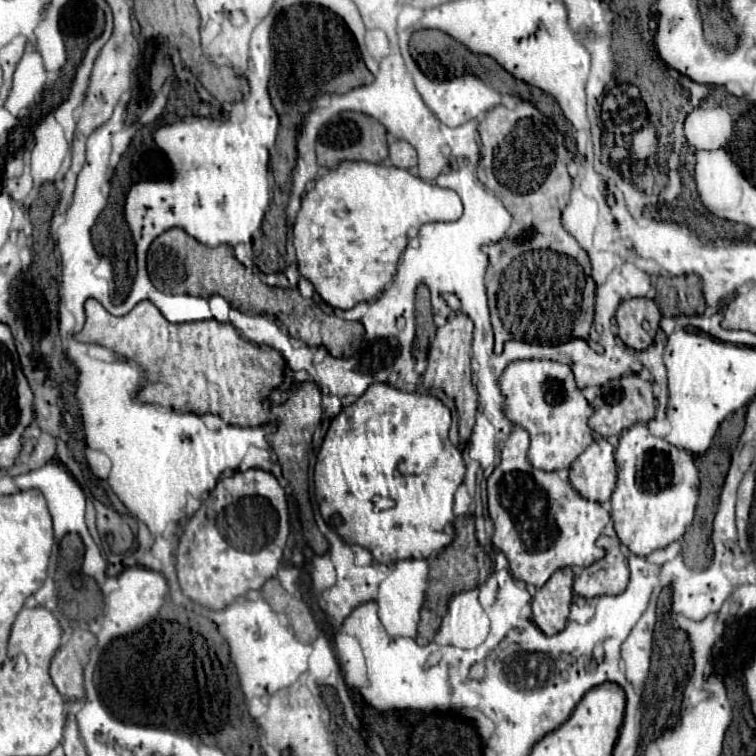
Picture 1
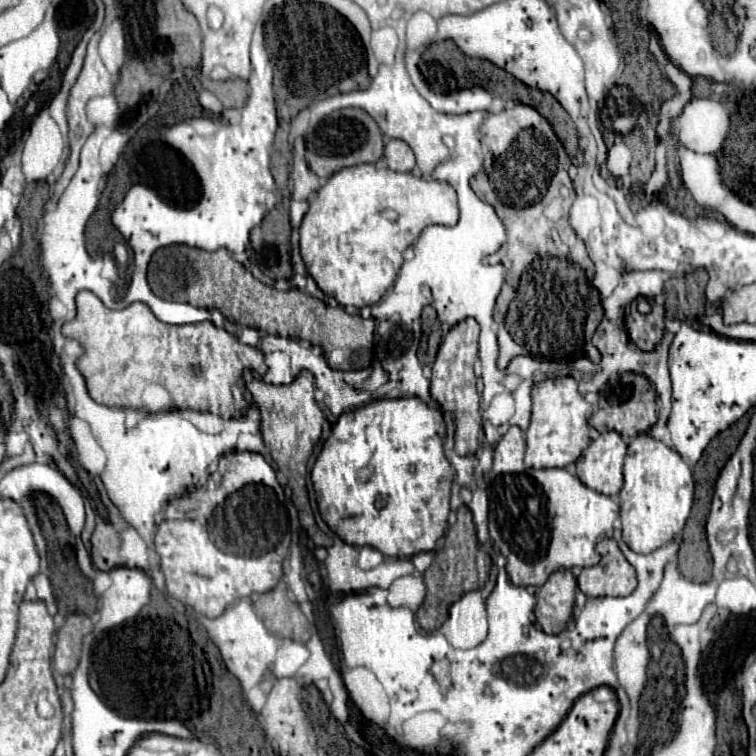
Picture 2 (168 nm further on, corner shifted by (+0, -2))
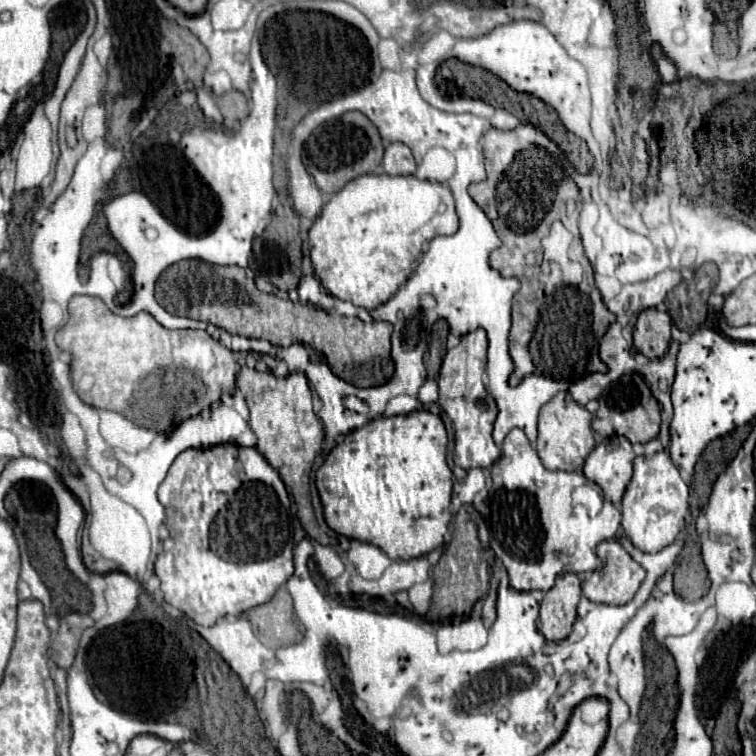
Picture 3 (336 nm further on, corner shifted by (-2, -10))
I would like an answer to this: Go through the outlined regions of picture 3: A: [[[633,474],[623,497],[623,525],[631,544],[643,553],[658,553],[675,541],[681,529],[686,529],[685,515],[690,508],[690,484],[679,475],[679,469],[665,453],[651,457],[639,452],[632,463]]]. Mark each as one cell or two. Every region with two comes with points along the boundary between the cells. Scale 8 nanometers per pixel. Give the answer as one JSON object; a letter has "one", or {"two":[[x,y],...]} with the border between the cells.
{"A":"one"}

